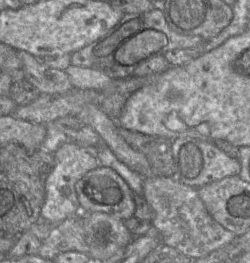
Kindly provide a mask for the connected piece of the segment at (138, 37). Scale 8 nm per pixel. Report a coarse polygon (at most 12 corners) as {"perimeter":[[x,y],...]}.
{"perimeter":[[145,29],[115,51],[121,65],[132,65],[166,44],[164,33]]}

